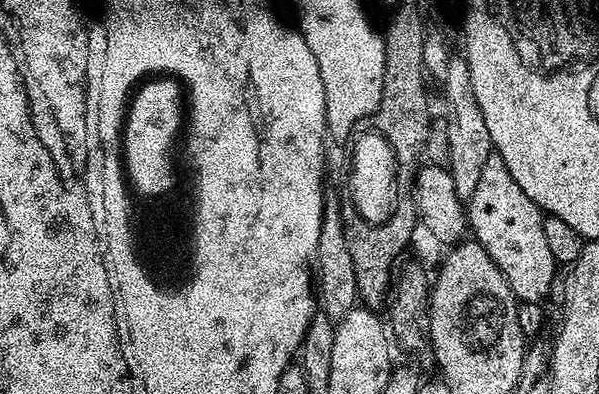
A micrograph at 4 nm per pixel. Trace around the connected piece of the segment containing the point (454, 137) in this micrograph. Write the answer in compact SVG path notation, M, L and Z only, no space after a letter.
M452 57L446 66L446 77L442 81L444 87L444 111L442 122L446 125L446 137L450 137L450 157L446 164L454 177L454 189L459 199L467 201L478 186L482 173L482 165L486 165L486 157L494 154L490 141L490 129L486 129L486 120L482 117L482 109L478 109L478 97L474 97L474 85L470 85L470 69L464 57Z

